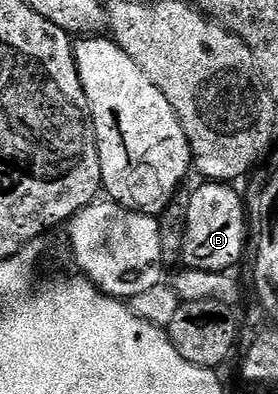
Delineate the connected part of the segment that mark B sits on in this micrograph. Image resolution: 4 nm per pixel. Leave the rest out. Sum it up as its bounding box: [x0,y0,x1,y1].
[181,182,245,272]

